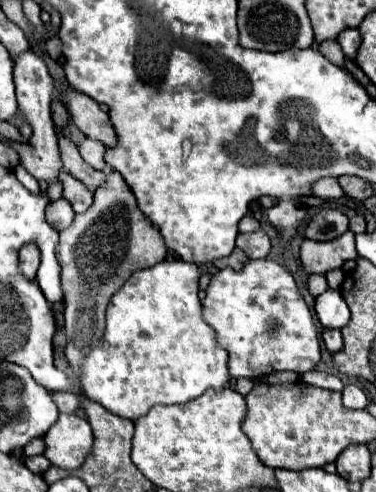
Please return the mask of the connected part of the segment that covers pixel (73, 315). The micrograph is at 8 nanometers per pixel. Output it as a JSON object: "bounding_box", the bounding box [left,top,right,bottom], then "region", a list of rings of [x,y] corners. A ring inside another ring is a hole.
{"bounding_box":[58,170,166,372],"region":[[[110,170],[106,174],[104,186],[100,186],[94,192],[94,204],[74,216],[74,222],[60,232],[60,242],[58,242],[58,260],[62,266],[62,290],[64,290],[64,320],[66,320],[66,336],[68,336],[68,346],[66,346],[66,358],[74,372],[78,370],[80,358],[86,354],[88,348],[96,346],[102,330],[104,330],[104,312],[106,306],[112,298],[112,294],[138,270],[150,268],[166,258],[166,244],[162,242],[162,236],[158,230],[154,230],[152,222],[140,212],[136,198],[126,184],[126,180],[116,172]]]}

